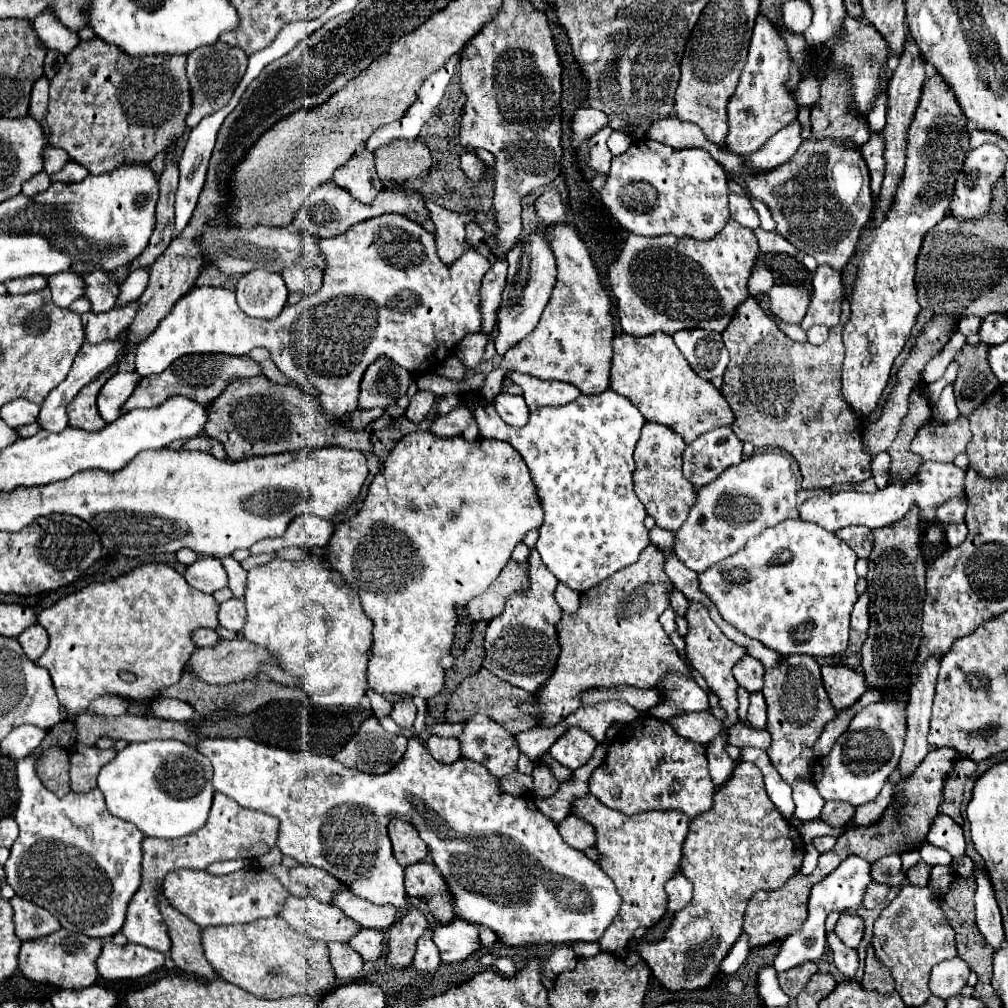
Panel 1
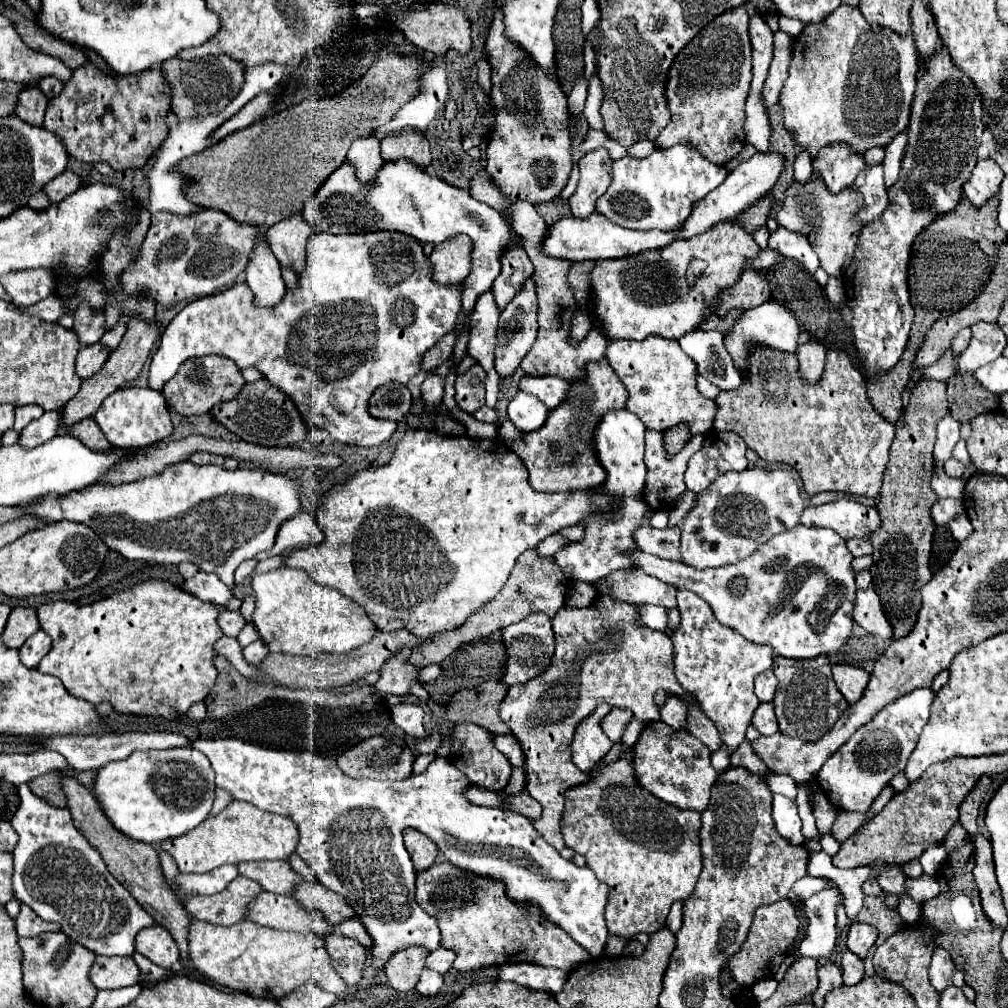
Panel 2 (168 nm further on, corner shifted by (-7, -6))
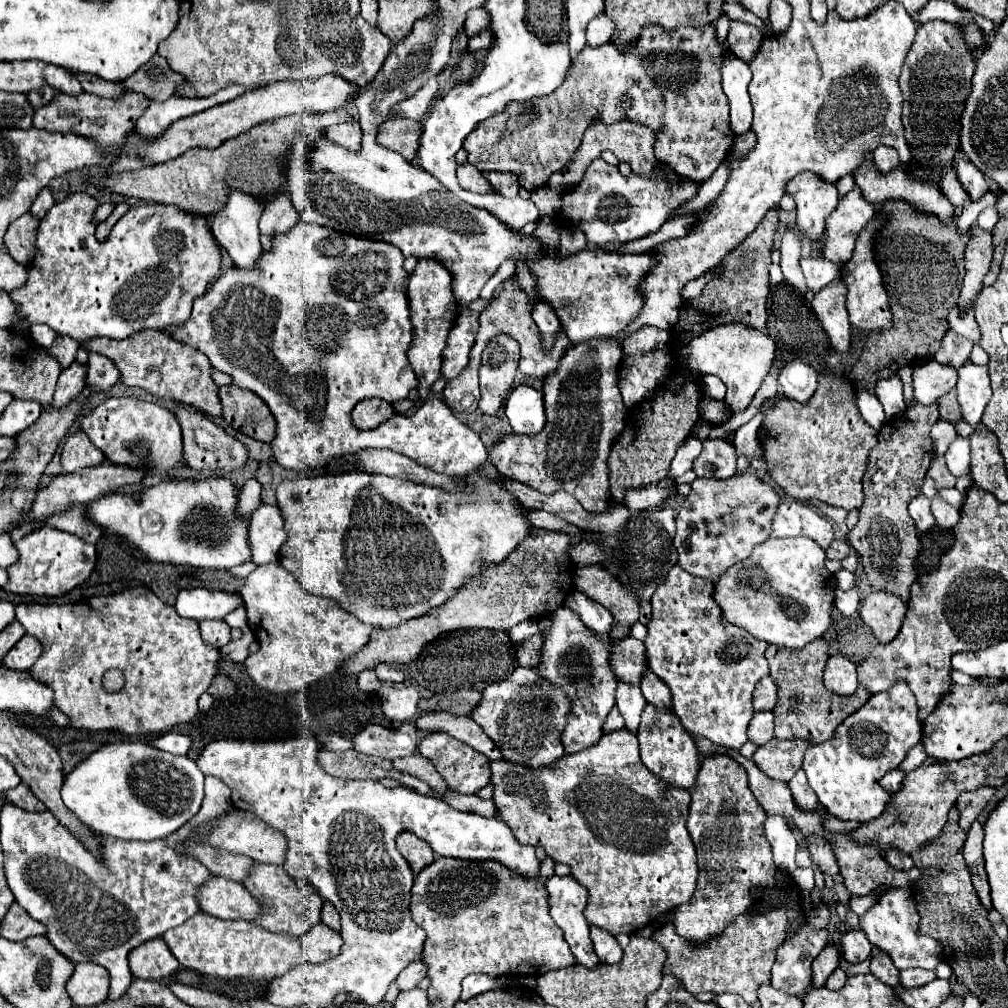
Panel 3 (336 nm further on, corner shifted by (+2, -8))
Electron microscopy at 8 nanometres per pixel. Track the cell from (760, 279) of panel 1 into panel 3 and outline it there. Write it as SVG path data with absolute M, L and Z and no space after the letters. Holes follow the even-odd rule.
M696 278L696 280L688 282L688 284L682 288L682 298L684 298L684 300L698 298L702 290L704 290L704 282L702 282L702 278Z

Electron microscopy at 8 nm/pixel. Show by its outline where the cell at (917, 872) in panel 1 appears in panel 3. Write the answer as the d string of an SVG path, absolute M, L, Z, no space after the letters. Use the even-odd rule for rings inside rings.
M890 850L890 852L886 854L886 862L888 862L892 868L896 868L896 870L910 870L910 868L914 866L912 858L910 858L908 854L902 854L900 850Z

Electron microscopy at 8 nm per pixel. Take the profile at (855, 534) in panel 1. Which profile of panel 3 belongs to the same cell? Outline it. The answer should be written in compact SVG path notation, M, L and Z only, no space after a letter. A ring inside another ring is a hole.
M836 538L836 540L832 542L832 546L826 550L826 554L828 554L830 560L844 560L848 554L852 554L852 546L850 546L846 540Z

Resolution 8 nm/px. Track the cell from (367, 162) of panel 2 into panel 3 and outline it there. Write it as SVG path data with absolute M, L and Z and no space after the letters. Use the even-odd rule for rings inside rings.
M344 122L344 124L330 126L326 130L326 138L350 152L362 148L362 128L358 122Z

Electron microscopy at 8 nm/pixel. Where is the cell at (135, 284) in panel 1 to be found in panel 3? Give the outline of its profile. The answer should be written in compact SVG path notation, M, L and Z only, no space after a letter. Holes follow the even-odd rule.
M90 352L88 358L88 386L92 392L106 392L116 380L120 378L120 372L116 364L110 362L110 358Z

